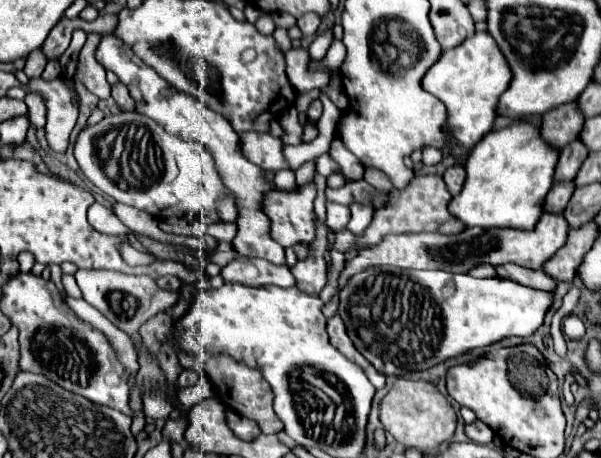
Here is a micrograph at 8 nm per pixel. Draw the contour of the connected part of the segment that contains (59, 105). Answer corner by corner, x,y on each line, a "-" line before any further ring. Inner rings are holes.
36,77
22,87
26,92
30,89
35,93
44,93
44,97
48,97
46,137
54,151
64,151
68,147
70,131
78,119
78,107
74,105
74,81
68,77
58,77
54,81
44,81
42,77

